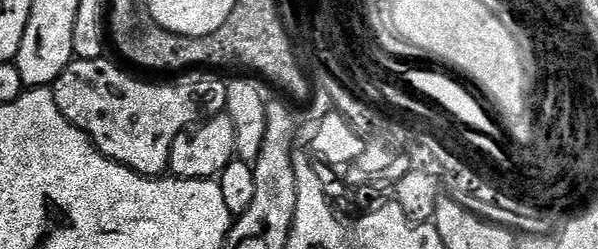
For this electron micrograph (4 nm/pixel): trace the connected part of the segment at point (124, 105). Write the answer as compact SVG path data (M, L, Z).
M73 58L68 67L51 84L50 90L58 109L82 133L92 138L92 143L107 159L129 167L139 175L160 177L169 170L170 149L179 135L185 134L193 125L199 124L205 117L225 114L227 105L227 87L216 73L204 73L201 79L188 79L185 83L176 83L173 87L163 87L160 83L143 83L132 75L127 75L120 67L115 67L111 58L77 59Z

